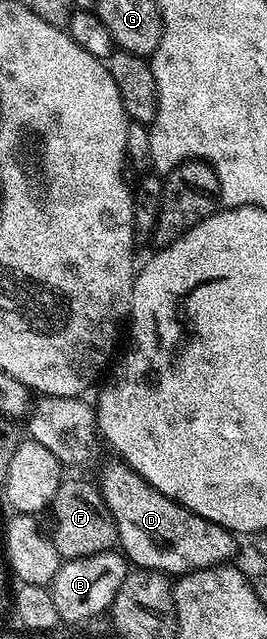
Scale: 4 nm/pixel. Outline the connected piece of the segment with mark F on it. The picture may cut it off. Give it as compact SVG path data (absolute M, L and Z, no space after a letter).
M64 479L51 502L49 512L55 515L55 529L50 530L49 537L63 560L110 552L116 547L119 535L113 514L109 514L109 506L105 506L98 487L92 481L91 484L87 480Z

